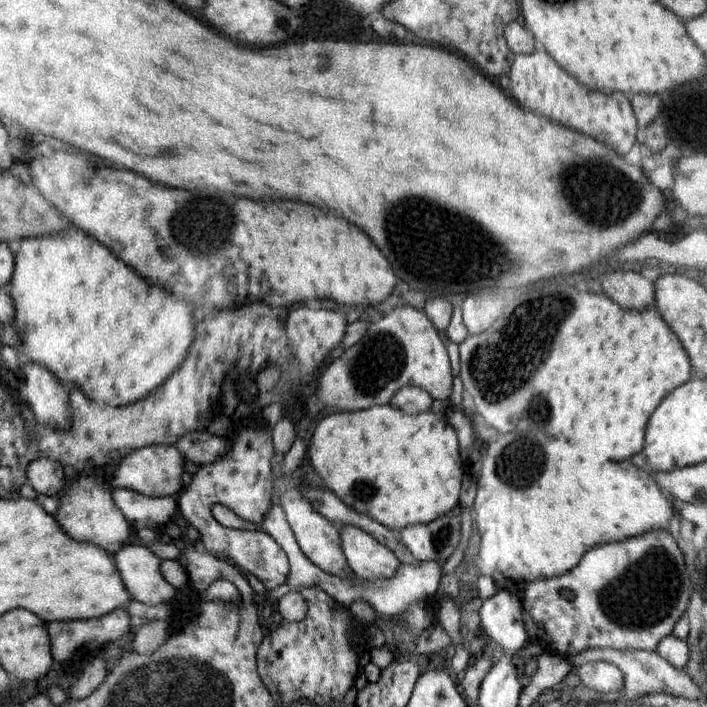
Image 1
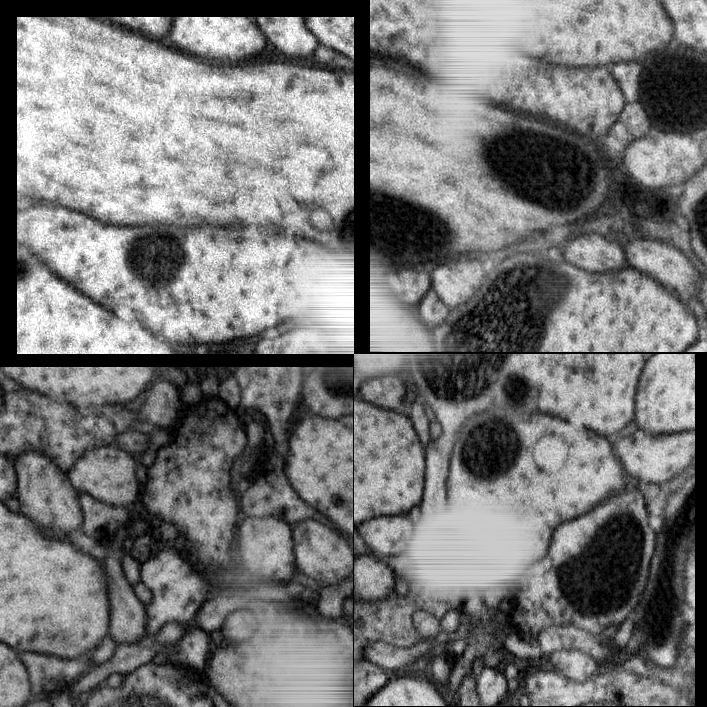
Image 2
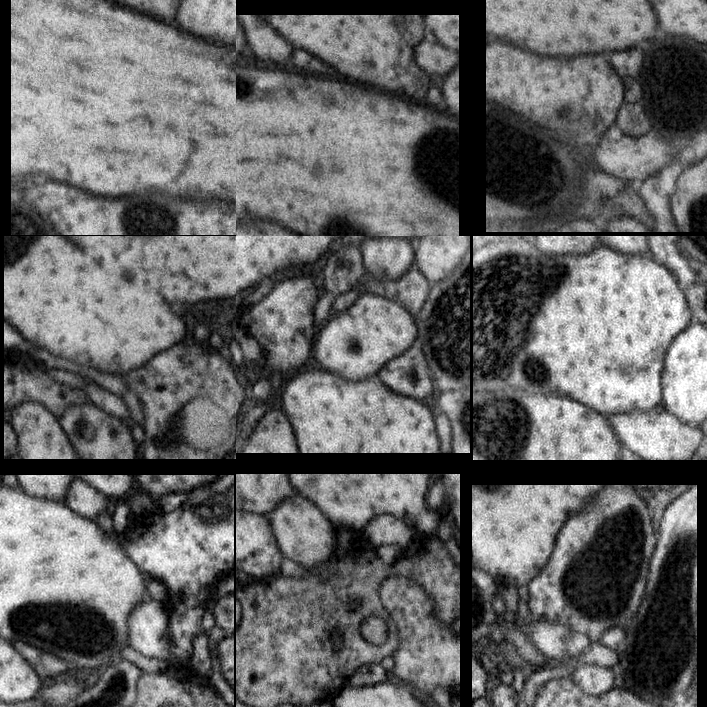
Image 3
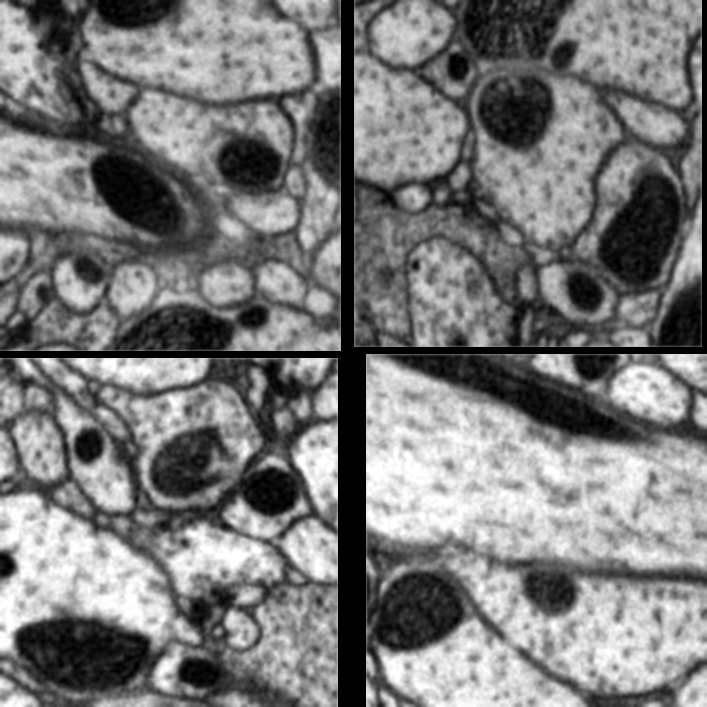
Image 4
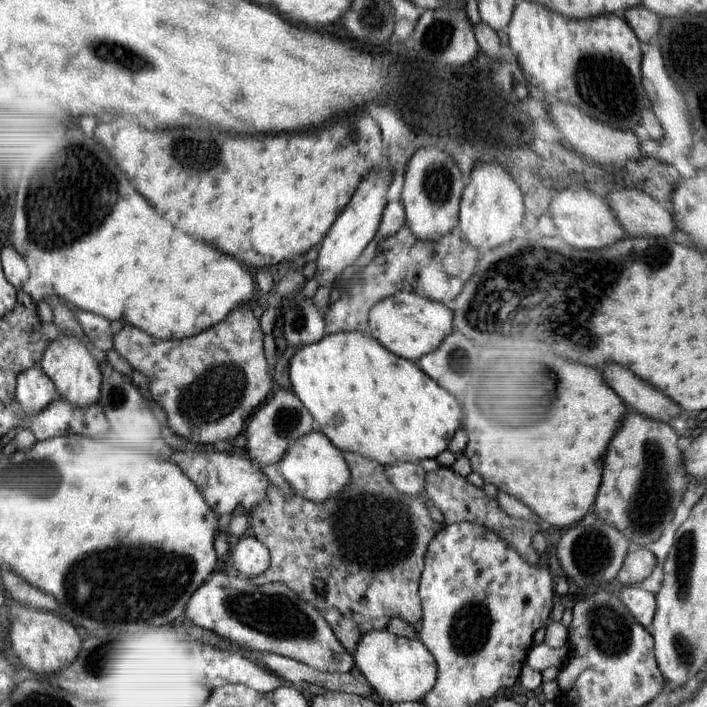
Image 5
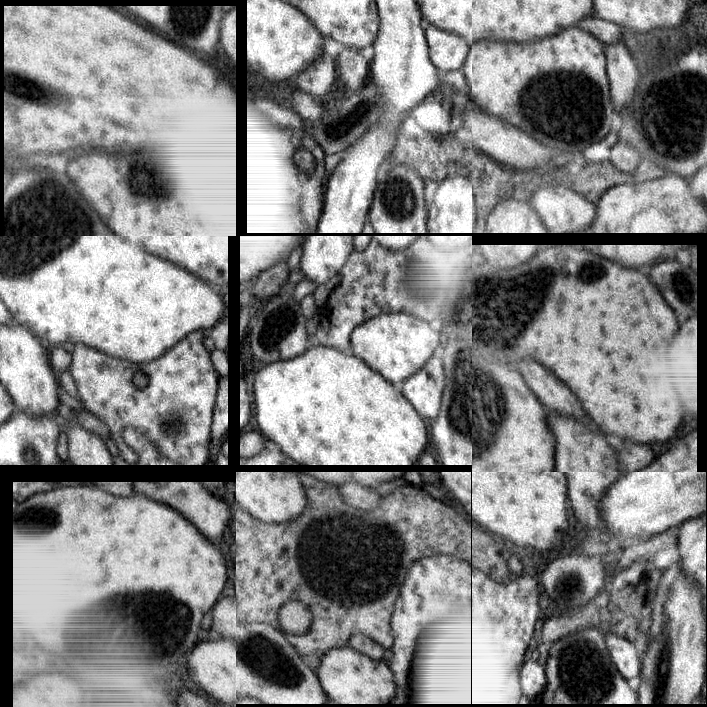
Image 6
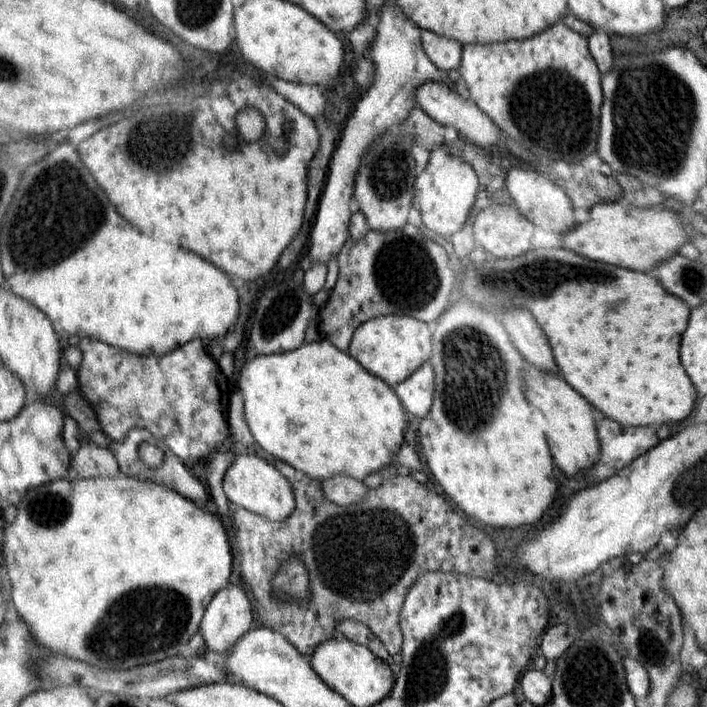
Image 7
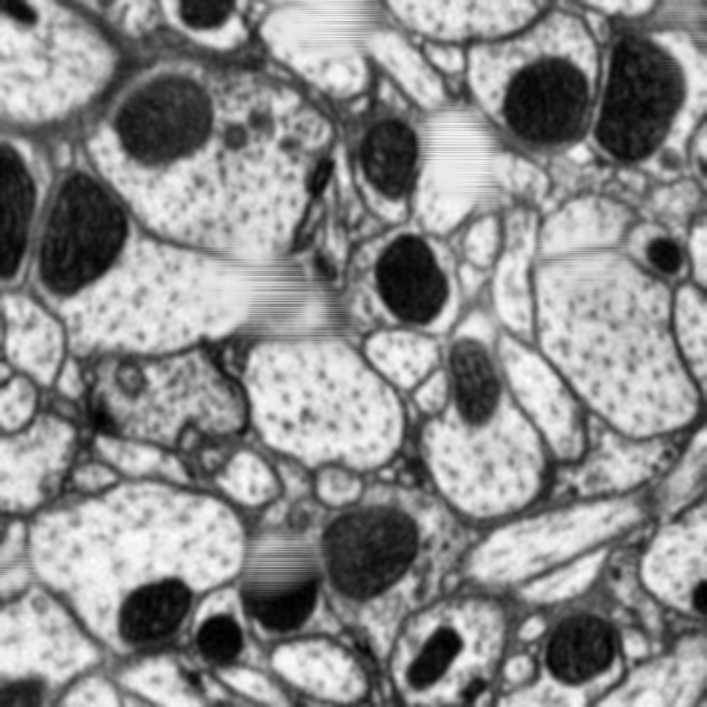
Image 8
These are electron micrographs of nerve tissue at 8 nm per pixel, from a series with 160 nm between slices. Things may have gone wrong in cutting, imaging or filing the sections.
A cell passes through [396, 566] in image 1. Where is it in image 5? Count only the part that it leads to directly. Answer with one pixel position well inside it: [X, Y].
[316, 468]

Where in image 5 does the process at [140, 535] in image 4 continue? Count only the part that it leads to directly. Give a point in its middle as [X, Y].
[229, 483]

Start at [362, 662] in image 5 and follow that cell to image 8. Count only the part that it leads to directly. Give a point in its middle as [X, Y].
[318, 668]

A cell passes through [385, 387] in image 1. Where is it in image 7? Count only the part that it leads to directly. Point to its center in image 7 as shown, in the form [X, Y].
[393, 348]

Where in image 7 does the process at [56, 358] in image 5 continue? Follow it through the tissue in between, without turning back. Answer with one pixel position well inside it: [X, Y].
[26, 341]

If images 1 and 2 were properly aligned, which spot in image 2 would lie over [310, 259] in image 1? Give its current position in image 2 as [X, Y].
[264, 293]

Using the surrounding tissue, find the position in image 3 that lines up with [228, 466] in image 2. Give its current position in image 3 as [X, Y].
[232, 440]

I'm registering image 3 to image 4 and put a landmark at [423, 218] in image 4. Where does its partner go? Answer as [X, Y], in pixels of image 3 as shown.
[392, 544]

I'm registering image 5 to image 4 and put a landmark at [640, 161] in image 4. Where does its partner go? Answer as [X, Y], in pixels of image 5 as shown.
[652, 446]

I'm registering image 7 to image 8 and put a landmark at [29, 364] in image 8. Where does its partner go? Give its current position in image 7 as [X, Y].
[21, 344]

